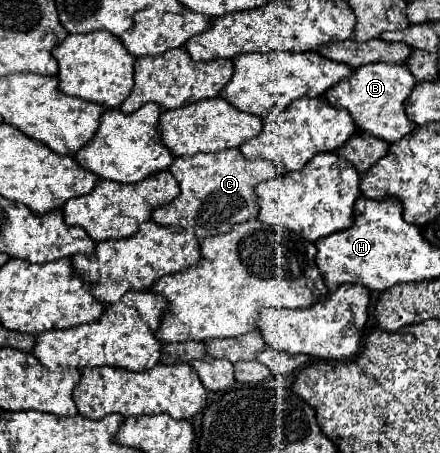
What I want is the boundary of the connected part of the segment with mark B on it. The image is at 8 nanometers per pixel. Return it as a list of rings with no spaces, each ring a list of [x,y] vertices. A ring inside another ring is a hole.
[[[367,63],[357,69],[353,69],[353,75],[349,79],[341,79],[341,83],[333,85],[329,91],[325,91],[325,99],[339,109],[347,109],[357,125],[357,129],[367,131],[371,135],[377,135],[389,143],[403,139],[415,123],[411,123],[405,115],[403,103],[411,95],[411,89],[415,87],[417,79],[405,71],[405,65],[395,63]]]

